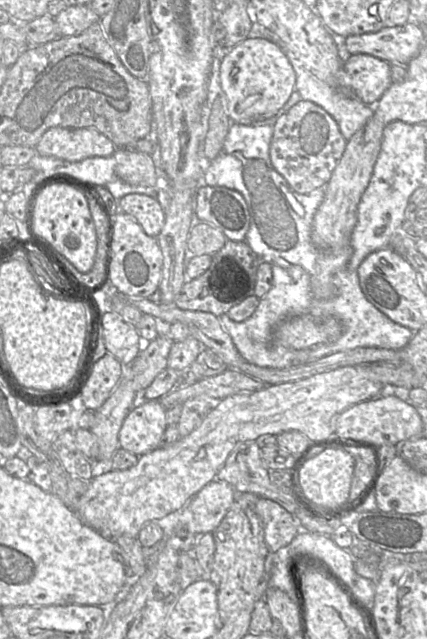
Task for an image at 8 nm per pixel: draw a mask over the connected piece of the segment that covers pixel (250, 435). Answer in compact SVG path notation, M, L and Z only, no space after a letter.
M352 365L339 367L337 369L315 374L305 379L284 382L275 385L266 385L265 388L255 391L253 393L238 393L230 395L220 401L212 404L212 408L206 414L205 418L201 424L194 429L189 435L179 438L175 443L166 446L159 447L147 454L139 456L138 462L135 466L126 470L112 470L108 467L102 467L98 470L98 473L90 480L90 486L88 490L77 499L77 515L82 520L83 523L90 526L97 532L99 532L104 538L110 540L113 536L126 535L132 538L137 538L140 529L144 524L152 521L164 518L170 513L176 510L181 510L187 503L207 484L216 479L217 473L224 465L230 453L235 449L235 447L241 442L248 440L256 440L259 436L265 434L279 435L287 431L299 431L305 434L310 440L323 440L331 438L335 433L335 421L337 416L344 410L357 403L373 399L381 395L382 383L377 380L377 376L371 371L370 365Z

